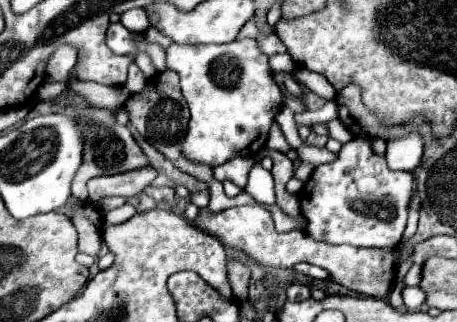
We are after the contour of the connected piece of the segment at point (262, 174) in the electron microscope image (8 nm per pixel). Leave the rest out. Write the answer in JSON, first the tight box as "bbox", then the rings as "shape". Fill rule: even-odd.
{"bbox":[245,159,275,205],"shape":[[[255,159],[255,165],[249,173],[249,181],[245,185],[245,191],[257,201],[265,205],[275,203],[275,191],[273,191],[273,177],[267,169],[259,165],[259,159]]]}

